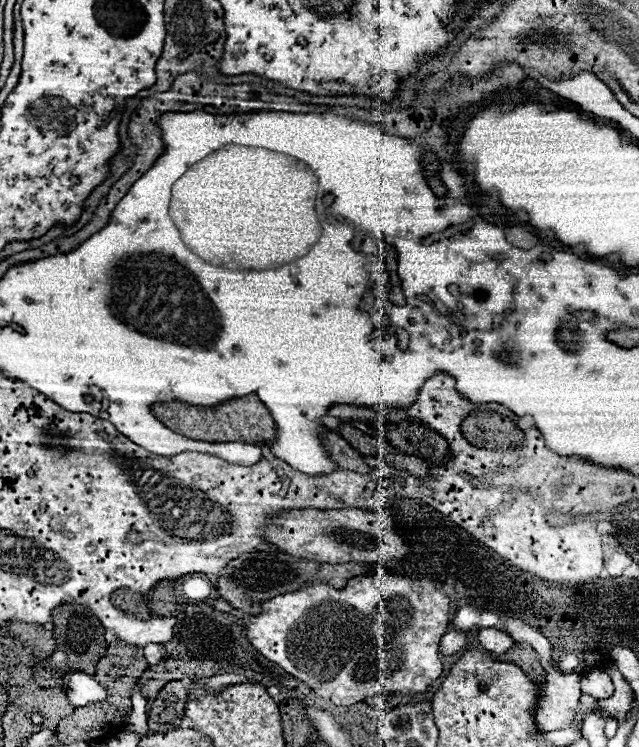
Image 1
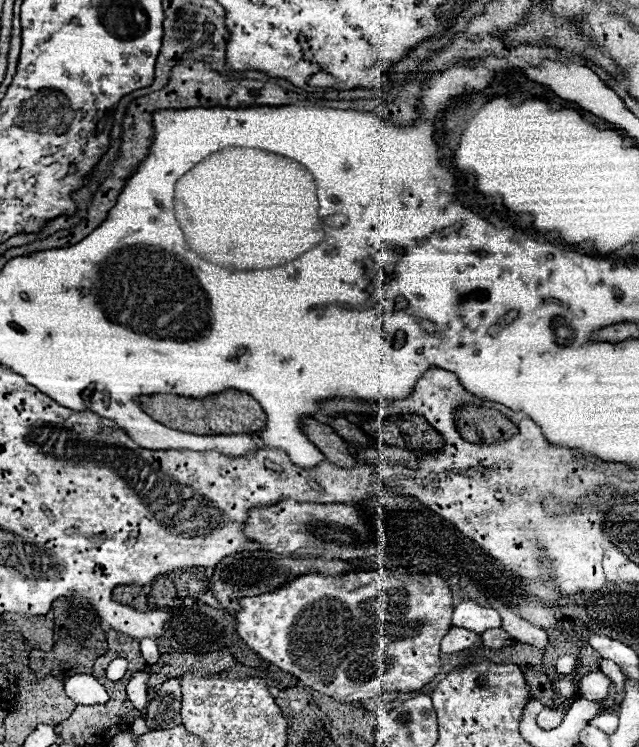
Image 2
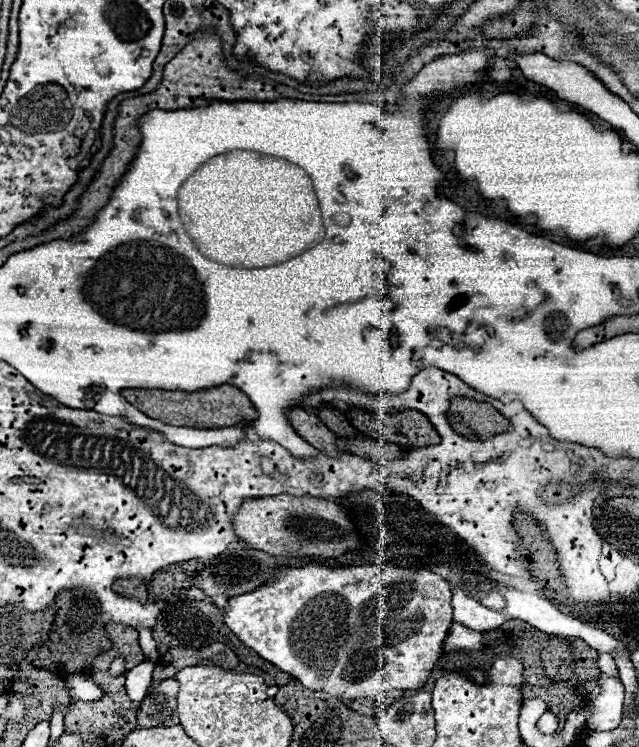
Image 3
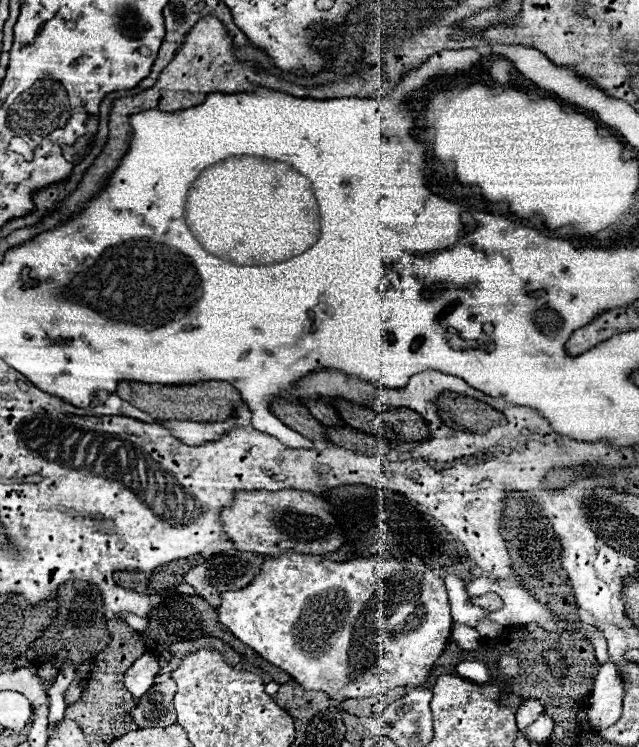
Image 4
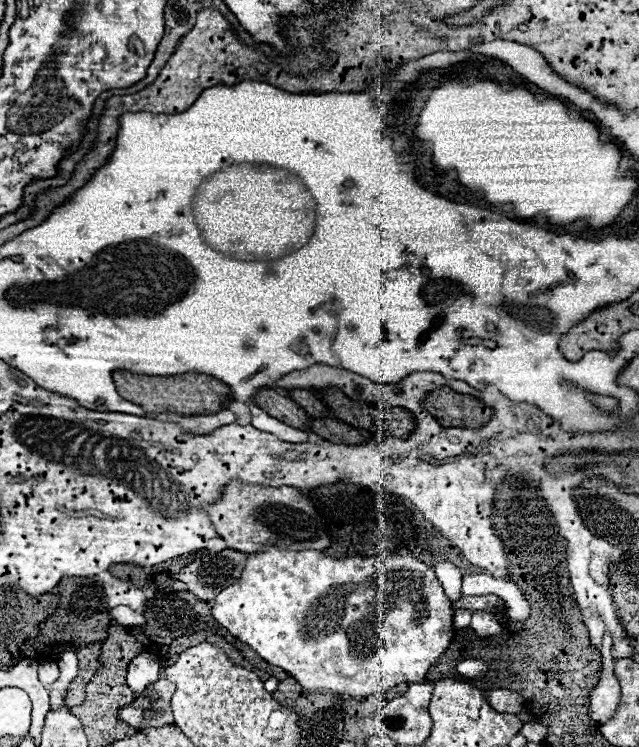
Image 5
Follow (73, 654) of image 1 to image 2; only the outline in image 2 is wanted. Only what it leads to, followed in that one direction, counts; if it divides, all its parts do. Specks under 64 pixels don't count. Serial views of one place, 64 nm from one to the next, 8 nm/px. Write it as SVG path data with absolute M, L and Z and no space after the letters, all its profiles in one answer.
M62 598L52 604L54 612L54 648L52 652L30 652L30 668L38 678L44 676L54 676L58 680L66 680L76 672L86 672L92 674L94 660L108 650L108 642L104 636L104 630L100 626L100 620L92 610L92 606L82 606L88 604L84 598Z

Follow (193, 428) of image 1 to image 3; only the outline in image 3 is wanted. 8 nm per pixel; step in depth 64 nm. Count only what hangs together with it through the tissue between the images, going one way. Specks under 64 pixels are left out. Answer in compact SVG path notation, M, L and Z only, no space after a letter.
M218 386L210 390L200 390L194 394L186 392L166 392L166 390L126 390L126 400L150 418L162 420L172 426L188 426L188 428L230 428L230 426L250 426L258 412L250 398L234 386Z

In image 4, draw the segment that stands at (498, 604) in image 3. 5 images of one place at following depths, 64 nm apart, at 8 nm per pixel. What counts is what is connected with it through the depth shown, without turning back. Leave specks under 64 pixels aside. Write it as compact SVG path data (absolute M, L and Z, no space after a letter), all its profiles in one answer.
M493 592L485 594L484 596L471 597L470 600L472 604L490 610L491 612L499 610L503 606L503 600Z

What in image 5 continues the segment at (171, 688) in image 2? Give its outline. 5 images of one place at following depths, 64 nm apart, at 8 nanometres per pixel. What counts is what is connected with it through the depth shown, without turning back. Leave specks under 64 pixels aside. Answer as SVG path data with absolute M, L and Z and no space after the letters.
M162 678L154 682L130 706L124 706L120 710L122 722L128 722L138 730L174 724L174 716L170 710L170 698L174 690L176 686L170 680Z

